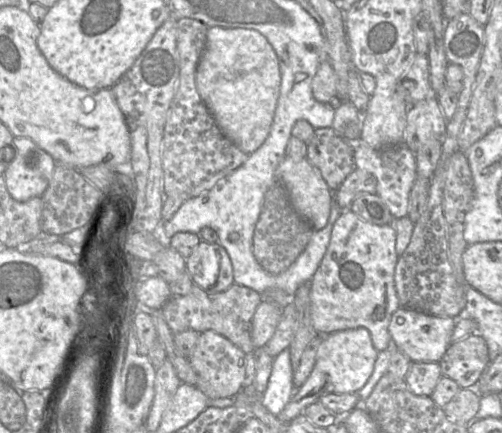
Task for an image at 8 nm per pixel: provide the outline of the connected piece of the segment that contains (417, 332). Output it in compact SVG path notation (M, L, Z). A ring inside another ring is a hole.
M400 307L389 324L393 345L401 350L412 362L440 362L452 343L456 318L435 316L417 310Z

